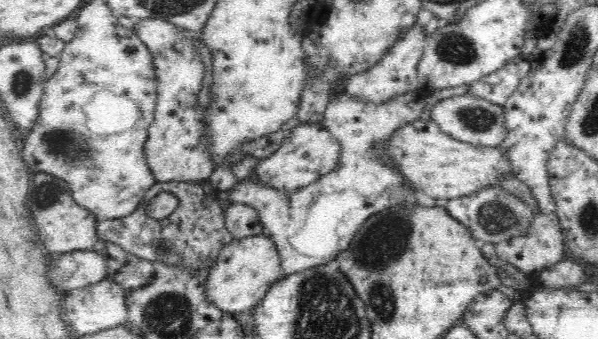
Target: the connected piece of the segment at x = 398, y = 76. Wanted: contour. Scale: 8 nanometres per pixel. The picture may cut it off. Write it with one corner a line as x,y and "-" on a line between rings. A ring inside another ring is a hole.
414,22
414,26
408,32
404,32
404,36
400,36
400,40
396,40
392,44
392,48
388,50
388,53
382,57
382,60
376,66
372,66
366,72
358,72
358,74
350,76
345,93
366,104
368,102
384,104
384,102
390,102
390,100
394,100
394,98
398,98
402,94
412,92
412,90
426,93
426,90
420,86
416,74
418,64
427,46
427,38
424,27
420,27
418,23

